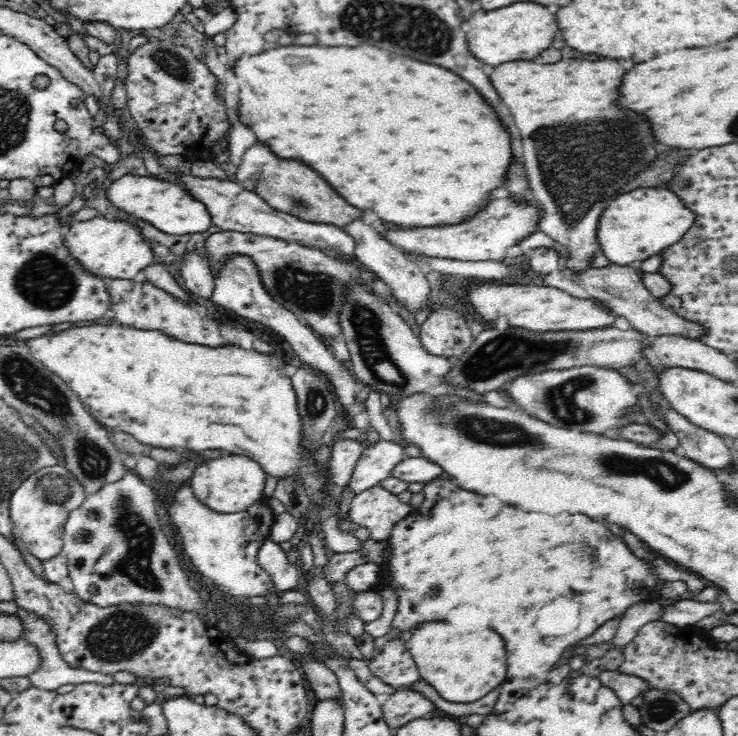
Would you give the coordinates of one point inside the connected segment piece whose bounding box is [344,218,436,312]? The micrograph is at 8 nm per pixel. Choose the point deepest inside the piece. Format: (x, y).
(392, 268)

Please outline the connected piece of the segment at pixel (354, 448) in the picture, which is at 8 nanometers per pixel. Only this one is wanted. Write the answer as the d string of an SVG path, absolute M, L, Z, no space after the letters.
M346 438L332 444L328 465L332 465L332 471L336 475L336 491L339 491L342 485L348 484L366 446L364 442L354 438Z

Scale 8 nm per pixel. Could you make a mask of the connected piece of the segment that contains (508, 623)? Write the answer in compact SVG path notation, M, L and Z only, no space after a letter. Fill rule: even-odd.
M446 476L438 477L426 483L422 491L425 498L422 504L412 512L408 514L406 518L400 520L400 522L394 525L391 530L391 535L388 541L392 543L392 560L386 562L384 568L382 568L382 574L380 574L380 581L386 579L386 581L392 581L398 586L398 593L400 598L398 600L398 615L393 618L392 622L392 634L402 633L404 631L411 631L420 624L420 620L436 620L436 616L440 616L440 620L448 620L452 624L452 632L454 636L458 638L458 642L490 642L490 632L496 628L496 632L500 632L508 644L508 672L506 672L505 680L500 684L500 698L498 698L498 704L495 704L494 711L496 713L506 712L508 708L512 708L512 704L516 702L521 696L527 695L533 689L545 683L546 676L554 664L556 664L562 653L569 647L572 647L576 642L588 638L588 636L594 634L600 626L607 623L616 623L627 612L626 608L638 604L638 602L650 602L654 598L660 598L658 594L652 596L652 592L660 592L660 588L668 582L678 582L683 580L688 586L688 596L698 597L702 594L708 584L702 576L698 576L698 573L692 574L690 570L682 570L682 568L676 568L672 566L668 560L664 558L654 558L654 560L646 560L646 558L640 558L636 556L628 544L618 538L610 528L606 528L602 522L596 522L594 518L590 516L584 516L584 514L570 514L570 512L562 512L558 516L548 516L548 514L538 514L538 512L528 512L528 510L522 510L518 506L512 506L512 504L506 504L498 498L488 498L488 496L482 496L482 494L476 494L472 490L464 490L460 488L456 482L452 480L446 480ZM438 586L440 592L444 594L426 594L426 592L432 592L430 588Z

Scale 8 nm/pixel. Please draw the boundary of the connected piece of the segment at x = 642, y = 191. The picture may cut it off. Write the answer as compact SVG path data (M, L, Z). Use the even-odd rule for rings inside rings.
M640 187L624 193L614 200L600 216L598 241L600 248L613 265L637 266L641 261L661 254L666 248L682 240L684 234L696 222L695 210L692 210L672 188Z

